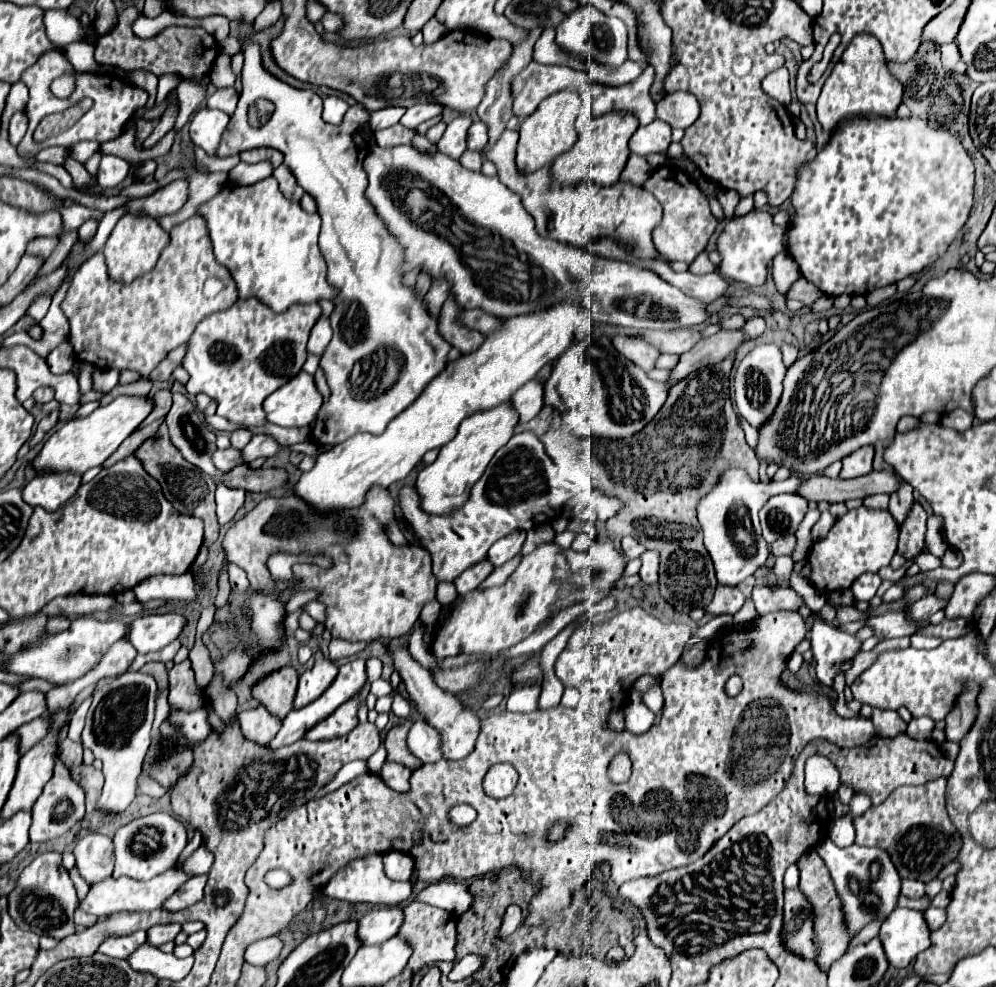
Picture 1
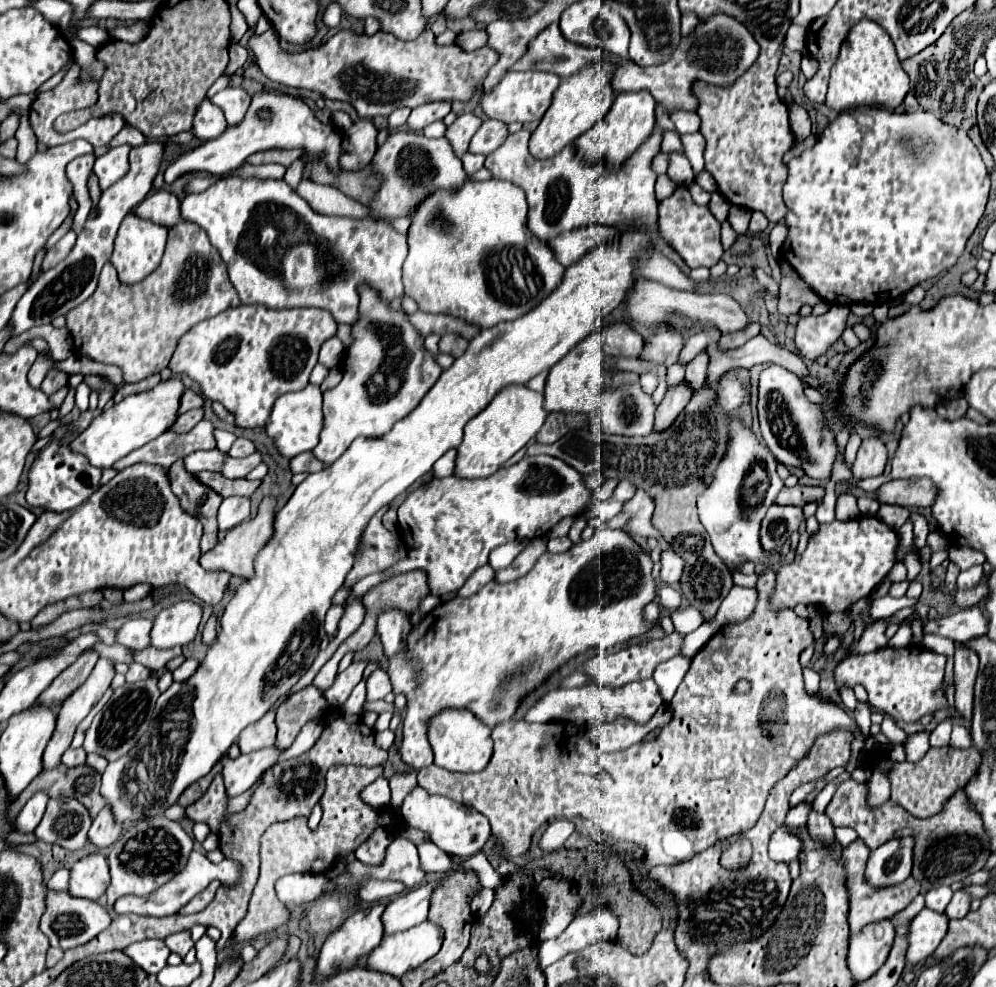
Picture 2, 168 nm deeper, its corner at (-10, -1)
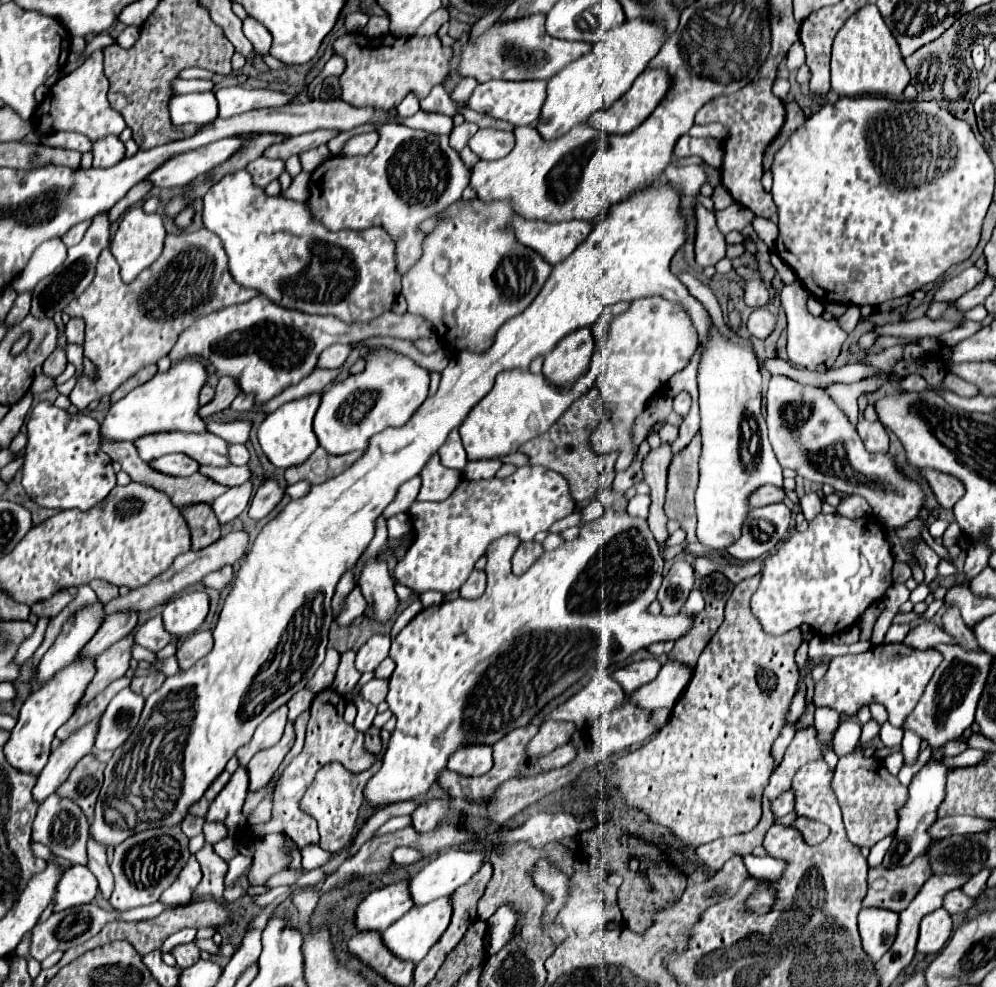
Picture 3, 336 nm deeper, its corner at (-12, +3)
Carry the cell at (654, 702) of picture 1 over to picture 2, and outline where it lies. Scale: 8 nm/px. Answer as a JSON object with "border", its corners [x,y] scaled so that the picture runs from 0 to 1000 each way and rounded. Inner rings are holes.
{"border":[[[681,664],[673,670],[663,672],[657,678],[656,688],[660,692],[666,710],[673,713],[682,693],[693,676],[694,668]]]}

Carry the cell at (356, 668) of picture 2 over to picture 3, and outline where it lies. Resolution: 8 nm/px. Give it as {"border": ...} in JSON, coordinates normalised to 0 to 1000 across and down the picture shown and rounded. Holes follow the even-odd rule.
{"border":[[[376,643],[371,645],[357,664],[357,678],[361,682],[376,680],[384,668],[391,665],[393,646],[390,643]]]}

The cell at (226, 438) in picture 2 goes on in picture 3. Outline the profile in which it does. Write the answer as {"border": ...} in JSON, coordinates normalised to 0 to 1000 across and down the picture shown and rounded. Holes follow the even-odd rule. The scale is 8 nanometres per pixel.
{"border":[[[185,364],[173,370],[167,378],[157,378],[149,388],[131,396],[124,404],[114,408],[100,431],[100,441],[106,447],[137,447],[141,441],[165,437],[209,439],[207,429],[199,422],[199,398],[207,388],[207,376],[199,366]],[[197,429],[197,431],[191,431]]]}

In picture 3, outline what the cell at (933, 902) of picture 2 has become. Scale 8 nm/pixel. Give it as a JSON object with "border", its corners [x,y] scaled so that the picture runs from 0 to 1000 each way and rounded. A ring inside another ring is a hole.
{"border":[[[956,901],[956,903],[952,903],[952,907],[948,907],[946,919],[948,919],[954,927],[958,927],[958,925],[968,925],[968,923],[972,923],[972,921],[976,919],[976,915],[978,915],[976,909],[968,907],[964,901]]]}

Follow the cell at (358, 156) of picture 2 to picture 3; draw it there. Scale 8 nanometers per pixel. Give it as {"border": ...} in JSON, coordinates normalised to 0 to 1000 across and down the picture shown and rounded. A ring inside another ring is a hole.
{"border":[[[376,133],[376,135],[361,135],[361,137],[351,139],[351,141],[345,145],[345,149],[343,149],[343,153],[341,153],[339,157],[343,157],[343,159],[369,157],[369,155],[378,149],[378,145],[380,145],[380,135],[378,135],[378,133]]]}

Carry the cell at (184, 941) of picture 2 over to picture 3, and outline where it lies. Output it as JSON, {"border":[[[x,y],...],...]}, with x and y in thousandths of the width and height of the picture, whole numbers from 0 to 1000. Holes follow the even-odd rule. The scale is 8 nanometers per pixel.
{"border":[[[187,955],[187,957],[177,957],[173,961],[173,968],[177,970],[179,980],[191,980],[201,972],[201,961],[197,959],[197,955]]]}

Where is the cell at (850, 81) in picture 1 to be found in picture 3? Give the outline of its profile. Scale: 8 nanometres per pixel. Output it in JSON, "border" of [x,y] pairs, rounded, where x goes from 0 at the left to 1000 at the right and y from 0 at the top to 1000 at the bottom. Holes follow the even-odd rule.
{"border":[[[869,5],[859,11],[841,31],[835,48],[835,90],[843,98],[904,98],[914,84],[914,74],[904,56],[896,31],[890,27],[880,5]]]}

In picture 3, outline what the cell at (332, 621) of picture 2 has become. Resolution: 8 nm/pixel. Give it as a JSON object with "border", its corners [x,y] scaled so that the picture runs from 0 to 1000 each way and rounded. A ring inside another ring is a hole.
{"border":[[[357,595],[351,603],[349,603],[349,607],[345,607],[345,615],[343,615],[343,619],[337,623],[337,633],[351,633],[357,625],[361,625],[363,621],[365,621],[365,617],[367,617],[367,609],[365,609],[365,605],[363,605],[363,601],[361,601],[361,595]]]}

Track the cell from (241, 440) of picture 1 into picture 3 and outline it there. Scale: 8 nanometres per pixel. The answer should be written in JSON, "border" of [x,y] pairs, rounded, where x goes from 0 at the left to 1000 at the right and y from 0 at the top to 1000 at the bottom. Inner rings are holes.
{"border":[[[231,451],[231,469],[233,471],[247,471],[251,465],[251,459],[247,455],[247,451]]]}

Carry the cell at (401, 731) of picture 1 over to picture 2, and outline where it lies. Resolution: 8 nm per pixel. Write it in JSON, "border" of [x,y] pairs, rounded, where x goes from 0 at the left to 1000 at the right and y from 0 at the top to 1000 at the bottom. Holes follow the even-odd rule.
{"border":[[[418,781],[416,783],[410,783],[410,785],[404,785],[404,783],[396,785],[392,789],[392,799],[394,799],[394,812],[392,812],[392,816],[396,816],[400,820],[404,816],[404,812],[406,812],[406,807],[416,797],[418,797]]]}

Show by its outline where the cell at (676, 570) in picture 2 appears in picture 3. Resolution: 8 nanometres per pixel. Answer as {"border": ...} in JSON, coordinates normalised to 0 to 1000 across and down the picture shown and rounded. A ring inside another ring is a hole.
{"border":[[[679,568],[665,589],[661,599],[661,609],[665,611],[665,623],[679,623],[687,613],[693,597],[697,593],[697,574],[691,568]]]}

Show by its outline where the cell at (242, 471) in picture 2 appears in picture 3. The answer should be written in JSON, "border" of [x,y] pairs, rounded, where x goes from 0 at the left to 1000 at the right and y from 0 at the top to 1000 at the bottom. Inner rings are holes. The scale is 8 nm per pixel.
{"border":[[[157,439],[141,443],[137,449],[139,459],[145,467],[159,465],[167,459],[187,459],[201,471],[227,473],[229,471],[229,449],[213,439]]]}

